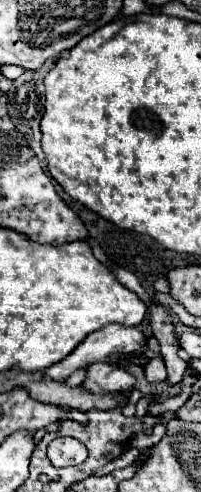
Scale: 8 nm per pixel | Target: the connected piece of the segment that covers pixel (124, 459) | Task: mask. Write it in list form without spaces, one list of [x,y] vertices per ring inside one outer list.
[[[130,446],[126,448],[123,453],[112,462],[108,463],[106,466],[98,469],[94,475],[96,476],[104,476],[110,474],[112,471],[117,469],[125,468],[126,466],[132,465],[140,456],[141,452]]]

